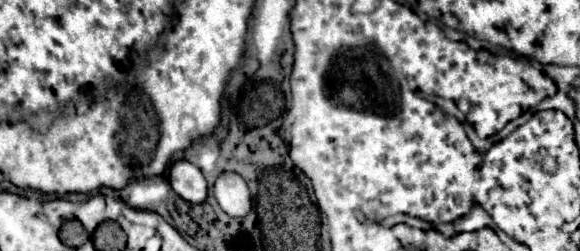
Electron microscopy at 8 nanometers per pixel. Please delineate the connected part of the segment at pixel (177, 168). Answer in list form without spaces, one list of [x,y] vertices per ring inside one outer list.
[[[176,160],[170,166],[170,186],[176,194],[180,194],[184,200],[192,204],[200,204],[206,200],[208,184],[200,172],[198,166],[194,166],[188,160]]]

